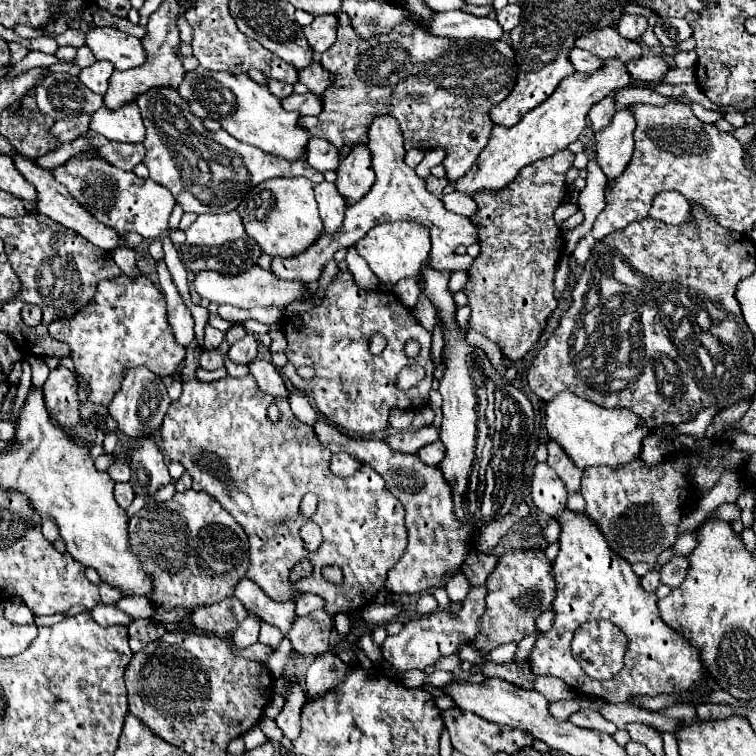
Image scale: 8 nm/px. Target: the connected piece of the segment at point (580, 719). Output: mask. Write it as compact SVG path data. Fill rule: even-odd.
M586 708L586 710L578 710L576 714L572 714L572 716L570 716L570 722L572 722L574 726L580 726L580 728L602 730L602 732L608 732L608 734L614 734L614 732L618 730L612 722L608 722L606 718L602 718L600 712L590 710L590 708Z

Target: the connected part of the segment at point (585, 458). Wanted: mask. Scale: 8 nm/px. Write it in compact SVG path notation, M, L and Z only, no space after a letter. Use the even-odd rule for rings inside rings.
M560 392L546 404L546 430L550 440L554 440L578 468L588 466L620 466L638 458L642 448L642 438L648 434L648 428L640 416L634 412L608 410L584 398L578 398L572 392Z

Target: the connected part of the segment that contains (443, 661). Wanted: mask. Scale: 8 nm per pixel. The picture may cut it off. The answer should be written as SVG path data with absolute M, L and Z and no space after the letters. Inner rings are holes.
M462 644L462 646L460 646L460 648L458 648L458 650L454 654L452 654L452 656L443 657L440 660L438 660L434 664L435 669L436 670L451 671L451 672L458 669L461 664L458 654L464 645L465 644Z

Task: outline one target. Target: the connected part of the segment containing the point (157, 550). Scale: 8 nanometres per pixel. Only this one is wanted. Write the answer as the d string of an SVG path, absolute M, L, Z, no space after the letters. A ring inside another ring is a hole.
M188 490L184 494L174 494L166 502L150 500L138 514L130 520L130 546L132 552L140 558L142 568L148 570L156 580L156 592L152 592L152 604L174 608L186 606L192 612L198 606L208 606L220 602L228 596L234 596L236 580L246 576L250 566L248 558L248 538L240 524L216 502L214 496L206 492Z

